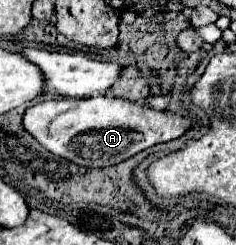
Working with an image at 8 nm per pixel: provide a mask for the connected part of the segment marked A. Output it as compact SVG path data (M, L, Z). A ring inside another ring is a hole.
M111 95L89 99L53 99L25 111L25 129L53 155L85 167L111 167L153 145L173 141L193 127L191 117L171 111L155 111L145 103L135 103Z

